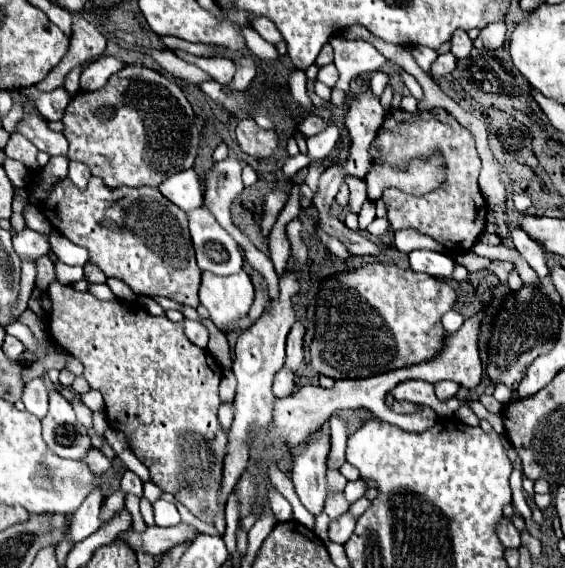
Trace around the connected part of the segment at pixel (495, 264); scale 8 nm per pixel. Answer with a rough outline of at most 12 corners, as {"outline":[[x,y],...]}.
{"outline":[[492,260],[488,270],[506,284],[512,264]]}

